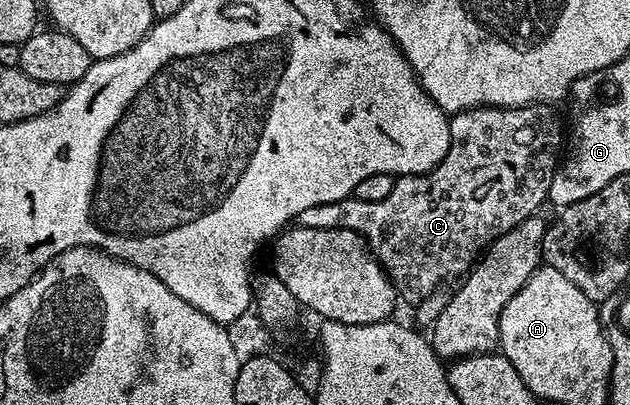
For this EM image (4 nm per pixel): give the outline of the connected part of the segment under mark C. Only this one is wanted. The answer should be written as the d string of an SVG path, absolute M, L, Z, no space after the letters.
M532 104L529 106L474 106L471 110L462 110L459 114L450 115L451 143L449 144L449 152L445 152L445 160L441 160L441 164L434 166L429 173L405 174L396 177L393 184L393 192L389 192L389 196L385 196L385 200L366 202L365 200L357 200L352 196L342 198L336 202L330 202L329 204L313 204L313 208L305 208L305 212L299 214L297 219L298 225L305 228L357 232L369 243L370 249L377 255L379 265L383 267L384 272L387 273L387 279L395 287L396 295L400 299L408 298L411 304L418 303L420 300L427 298L428 295L434 294L440 288L443 288L443 285L450 278L455 278L454 280L462 279L467 271L479 261L483 251L493 244L493 240L497 240L502 234L509 232L509 228L521 224L521 220L532 217L538 211L535 209L542 202L546 203L548 201L549 184L553 184L555 167L560 165L561 151L565 146L564 123L562 126L559 123L558 116L551 110L554 109L547 104Z

